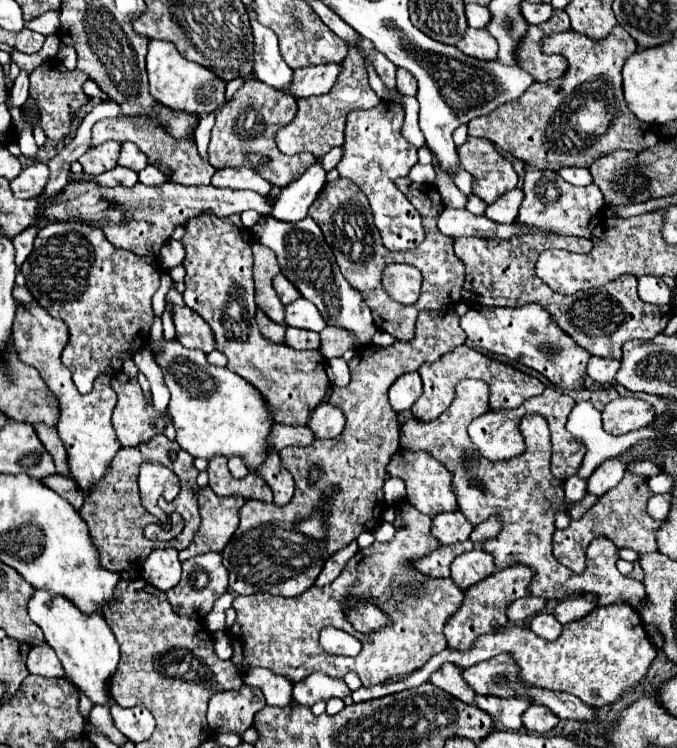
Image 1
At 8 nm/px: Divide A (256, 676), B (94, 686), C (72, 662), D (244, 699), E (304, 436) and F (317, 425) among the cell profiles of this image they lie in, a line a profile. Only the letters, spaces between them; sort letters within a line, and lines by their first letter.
A
B C
D
E
F

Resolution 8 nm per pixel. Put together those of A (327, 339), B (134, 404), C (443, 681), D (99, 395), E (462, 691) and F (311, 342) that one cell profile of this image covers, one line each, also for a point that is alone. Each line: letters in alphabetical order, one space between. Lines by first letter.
A
B
C E
D
F

